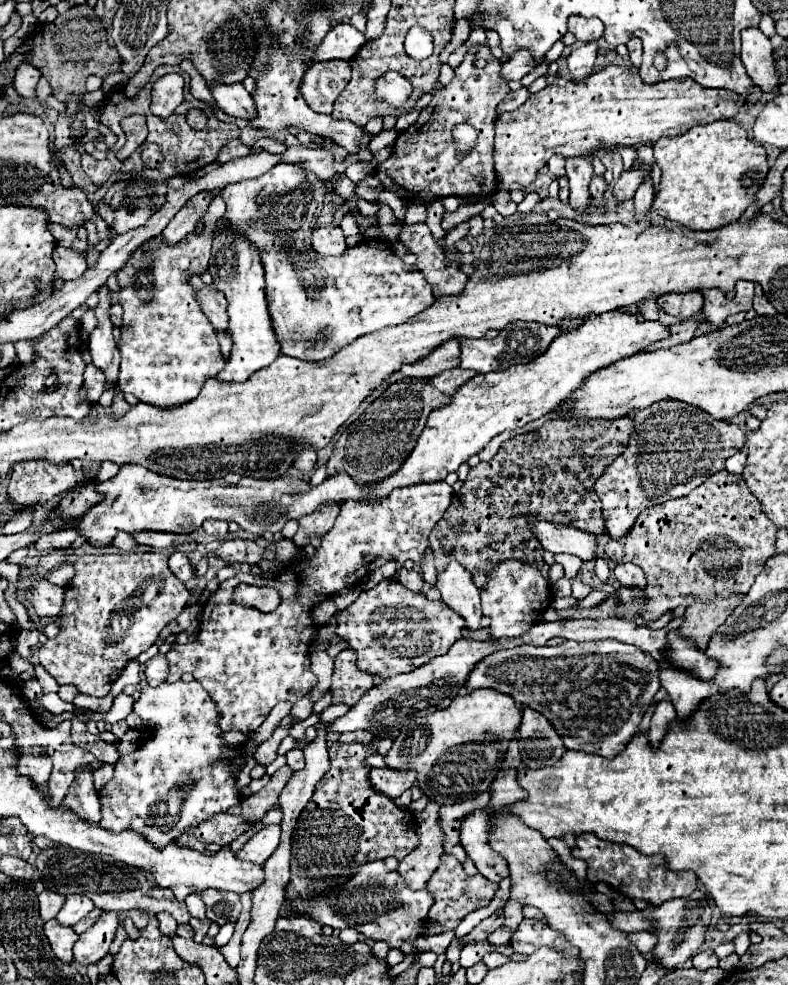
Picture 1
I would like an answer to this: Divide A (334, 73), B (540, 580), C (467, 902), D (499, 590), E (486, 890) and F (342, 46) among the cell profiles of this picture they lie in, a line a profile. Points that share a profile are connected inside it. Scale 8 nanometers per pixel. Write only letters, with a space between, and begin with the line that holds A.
A
B D
C E
F

